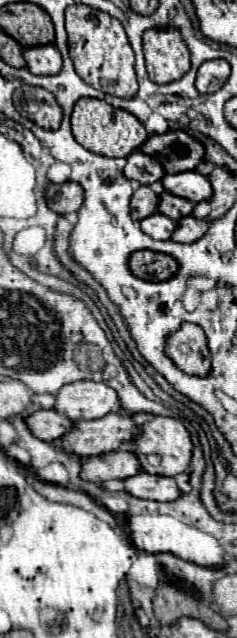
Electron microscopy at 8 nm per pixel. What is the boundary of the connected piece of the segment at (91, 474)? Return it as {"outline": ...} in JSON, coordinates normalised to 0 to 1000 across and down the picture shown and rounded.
{"outline":[[[502,704],[502,707],[468,707],[418,716],[384,716],[367,719],[367,726],[342,735],[342,748],[359,754],[392,754],[392,757],[443,757],[468,751],[544,751],[578,741],[595,741],[595,726],[570,716],[570,710]]]}

